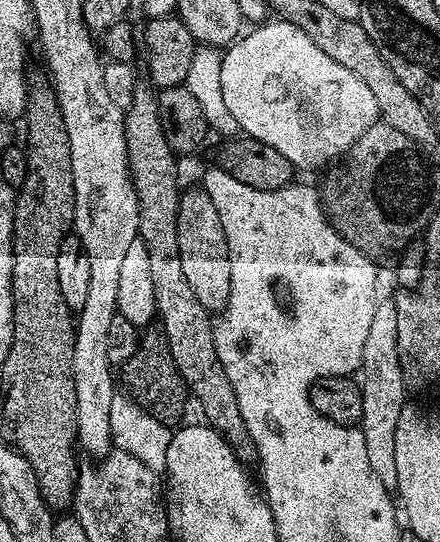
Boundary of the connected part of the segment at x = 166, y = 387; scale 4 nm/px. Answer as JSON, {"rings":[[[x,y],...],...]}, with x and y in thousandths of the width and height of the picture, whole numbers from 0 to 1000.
{"rings":[[[350,596],[330,605],[316,620],[316,642],[286,668],[286,683],[275,701],[295,707],[291,725],[305,744],[318,747],[341,769],[375,782],[377,788],[402,786],[427,744],[427,723],[416,699],[409,696],[398,670],[391,666],[389,640],[382,637],[377,616],[366,598]]]}

